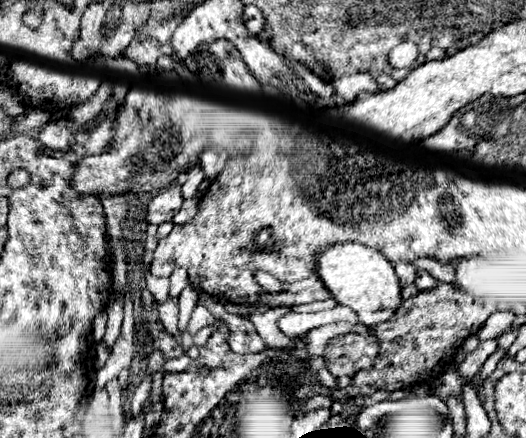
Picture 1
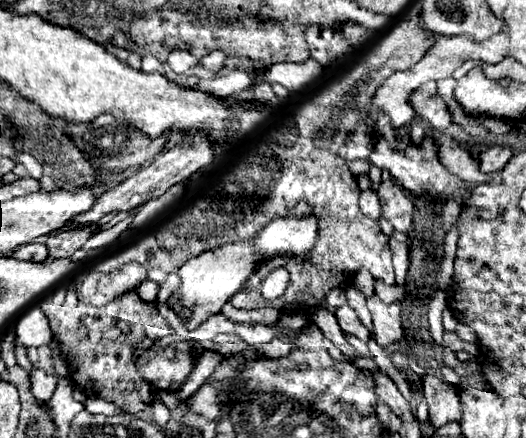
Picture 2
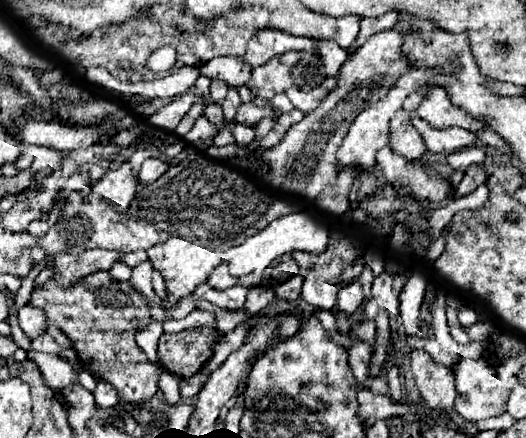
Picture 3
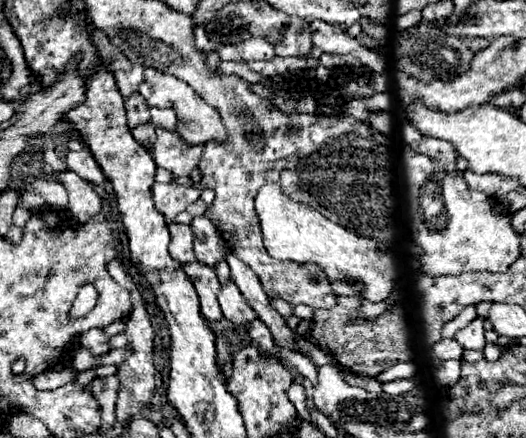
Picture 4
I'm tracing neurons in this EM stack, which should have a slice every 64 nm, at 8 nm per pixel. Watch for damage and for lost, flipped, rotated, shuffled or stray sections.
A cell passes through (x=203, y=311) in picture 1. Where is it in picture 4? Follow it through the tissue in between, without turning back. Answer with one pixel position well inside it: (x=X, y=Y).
(x=235, y=308)

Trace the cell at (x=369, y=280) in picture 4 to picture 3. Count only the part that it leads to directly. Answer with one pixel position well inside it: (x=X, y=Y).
(x=185, y=260)

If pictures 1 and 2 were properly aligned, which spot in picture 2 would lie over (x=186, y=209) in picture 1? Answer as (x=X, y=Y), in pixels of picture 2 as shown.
(x=371, y=205)

